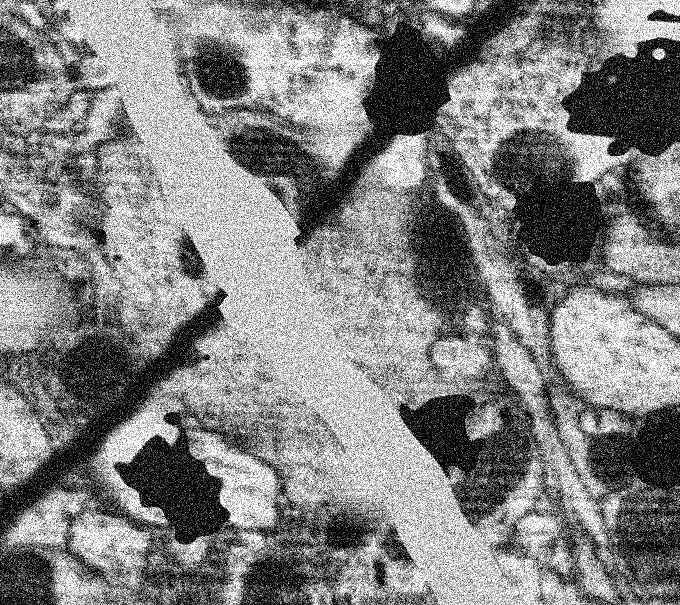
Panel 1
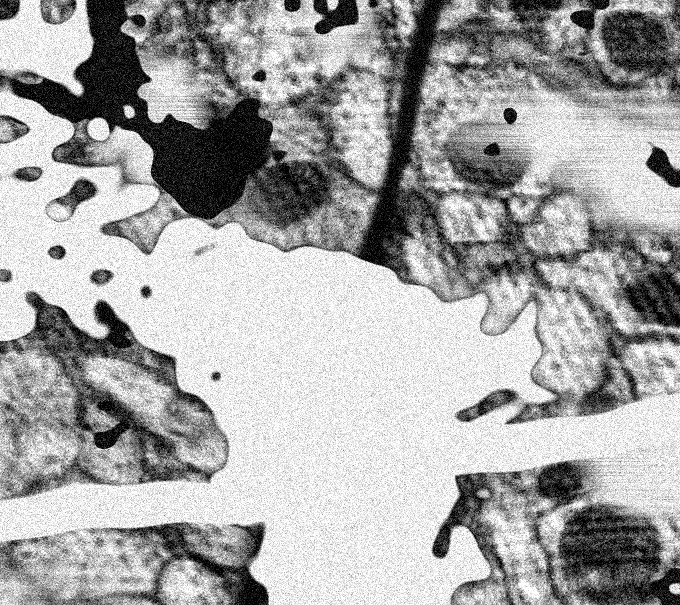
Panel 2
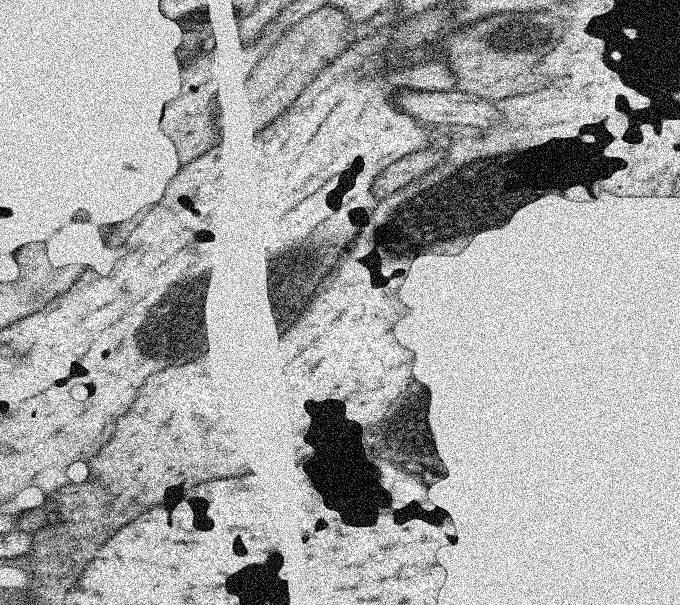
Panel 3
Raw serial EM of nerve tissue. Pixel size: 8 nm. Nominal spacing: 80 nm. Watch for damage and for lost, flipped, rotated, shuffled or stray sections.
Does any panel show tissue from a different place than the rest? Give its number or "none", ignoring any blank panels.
3

